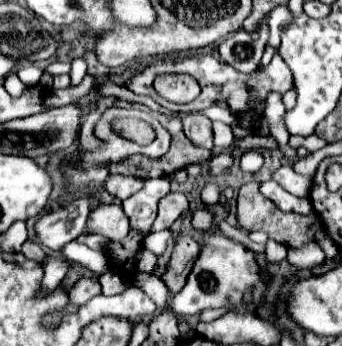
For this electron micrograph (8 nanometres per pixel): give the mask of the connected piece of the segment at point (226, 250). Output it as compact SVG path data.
M210 234L204 238L200 258L196 260L196 266L192 268L192 274L186 280L186 286L180 290L180 294L172 300L172 310L178 316L192 316L200 314L206 308L220 308L226 304L240 304L242 294L252 288L254 290L254 304L248 310L254 310L258 298L266 290L268 276L262 274L262 268L256 262L254 252L250 252L240 242L234 242L230 238L224 238L222 234Z

